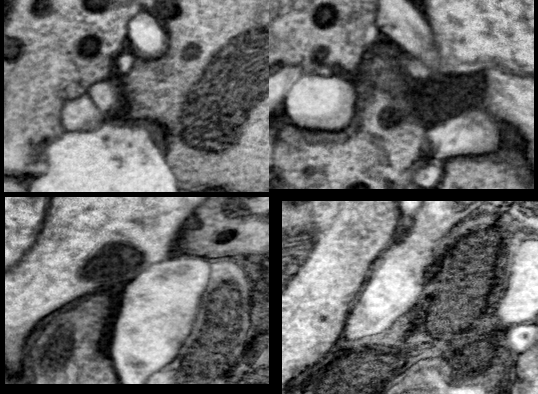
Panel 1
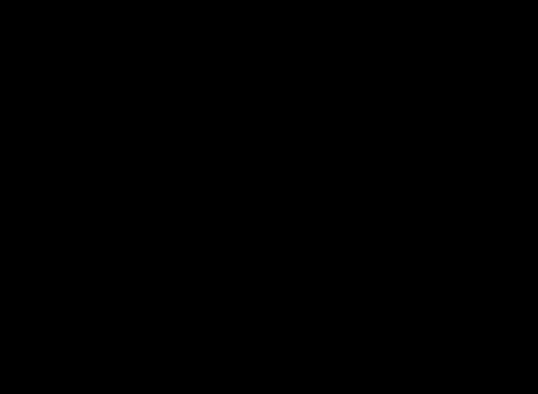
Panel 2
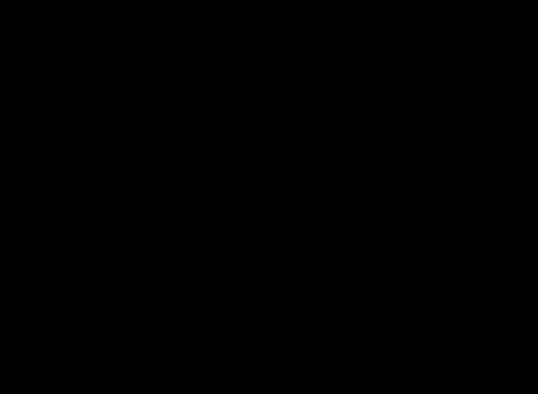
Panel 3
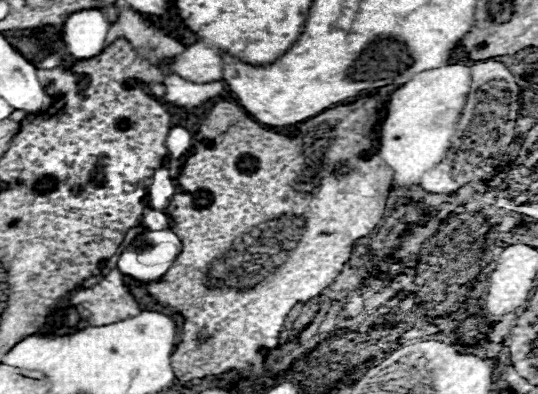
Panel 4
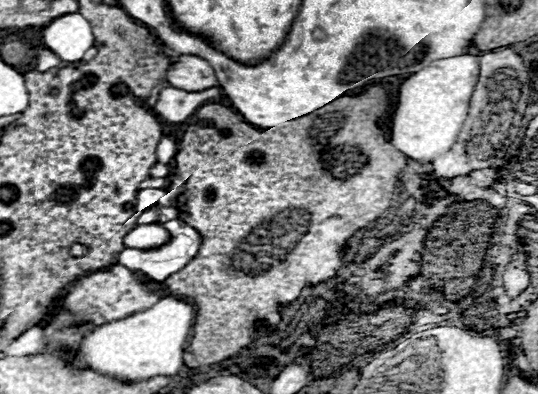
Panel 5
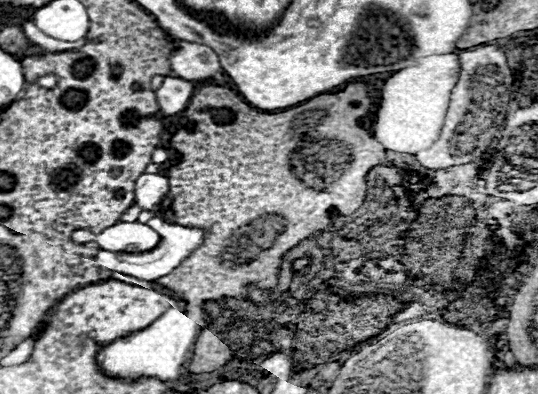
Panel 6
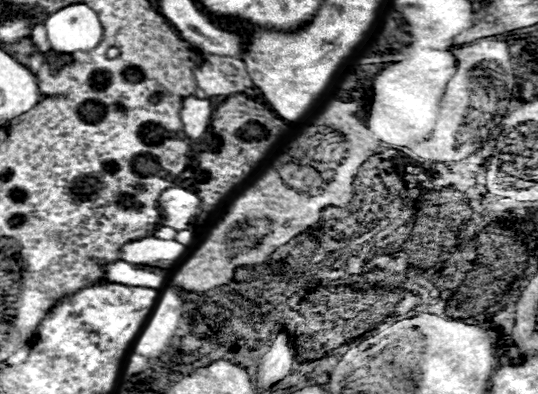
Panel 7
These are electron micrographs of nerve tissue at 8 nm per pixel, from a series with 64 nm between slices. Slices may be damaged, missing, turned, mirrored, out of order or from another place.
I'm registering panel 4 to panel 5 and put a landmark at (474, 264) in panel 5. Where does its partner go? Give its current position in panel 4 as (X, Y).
(465, 271)

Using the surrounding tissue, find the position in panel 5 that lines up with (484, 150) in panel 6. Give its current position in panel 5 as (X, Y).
(502, 149)

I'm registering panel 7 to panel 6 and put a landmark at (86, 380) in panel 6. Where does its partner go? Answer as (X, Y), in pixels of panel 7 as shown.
(94, 384)

